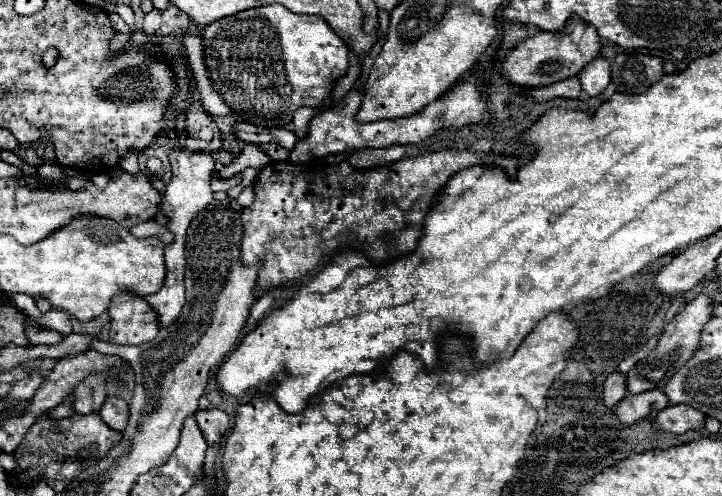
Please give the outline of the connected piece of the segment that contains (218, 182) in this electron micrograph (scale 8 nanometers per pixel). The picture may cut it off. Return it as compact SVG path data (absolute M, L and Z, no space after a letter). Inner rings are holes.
M217 170L211 174L211 190L213 190L213 192L229 190L231 186L235 186L235 184L239 184L239 182L241 182L241 174L237 174L237 176L233 176L233 178L219 178L219 172L217 172Z

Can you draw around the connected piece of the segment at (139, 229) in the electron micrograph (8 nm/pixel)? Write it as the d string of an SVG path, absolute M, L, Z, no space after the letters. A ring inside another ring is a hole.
M145 220L145 222L141 222L141 224L135 224L135 226L131 226L129 232L131 232L135 238L151 238L151 236L155 236L155 238L159 238L163 244L169 244L171 238L173 238L173 234L171 234L165 226L157 224L155 220Z

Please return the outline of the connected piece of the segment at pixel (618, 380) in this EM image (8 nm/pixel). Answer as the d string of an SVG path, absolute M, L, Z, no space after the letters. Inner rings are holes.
M609 374L605 384L603 384L603 404L607 408L613 408L619 400L623 400L627 396L627 390L625 390L625 376L623 374Z

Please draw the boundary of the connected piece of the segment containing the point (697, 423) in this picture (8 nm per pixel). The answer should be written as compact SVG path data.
M677 404L657 412L653 418L653 428L679 436L689 430L699 430L703 422L705 422L703 412L695 408L687 408L687 404Z

